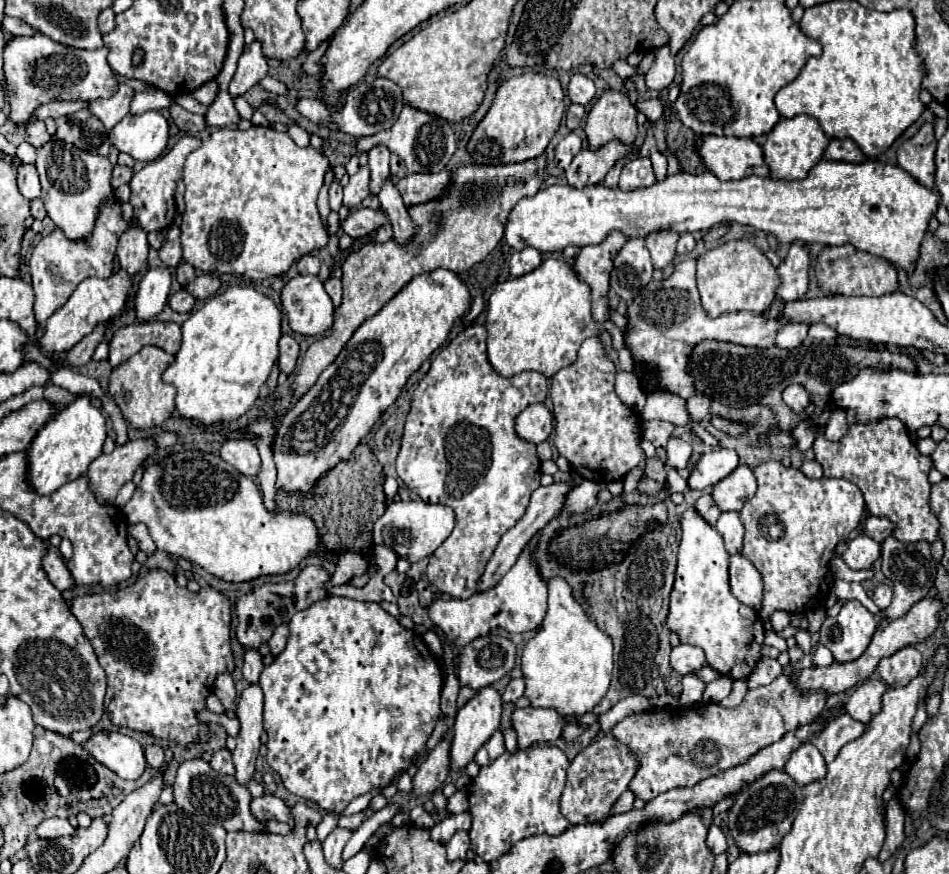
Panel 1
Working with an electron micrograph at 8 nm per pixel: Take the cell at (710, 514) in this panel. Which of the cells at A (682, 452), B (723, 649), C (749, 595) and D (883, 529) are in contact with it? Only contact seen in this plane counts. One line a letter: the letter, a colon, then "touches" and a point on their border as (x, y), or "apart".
A: apart
B: touches (702, 517)
C: apart
D: apart

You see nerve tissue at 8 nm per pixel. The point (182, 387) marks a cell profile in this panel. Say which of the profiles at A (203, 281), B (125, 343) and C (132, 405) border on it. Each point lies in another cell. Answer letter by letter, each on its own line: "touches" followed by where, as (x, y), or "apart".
A: touches (212, 296)
B: touches (181, 339)
C: touches (169, 383)

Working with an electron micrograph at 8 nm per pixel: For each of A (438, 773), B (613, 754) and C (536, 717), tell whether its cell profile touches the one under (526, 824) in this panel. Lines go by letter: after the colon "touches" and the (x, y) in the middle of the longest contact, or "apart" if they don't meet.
A: apart
B: touches (560, 796)
C: touches (535, 744)

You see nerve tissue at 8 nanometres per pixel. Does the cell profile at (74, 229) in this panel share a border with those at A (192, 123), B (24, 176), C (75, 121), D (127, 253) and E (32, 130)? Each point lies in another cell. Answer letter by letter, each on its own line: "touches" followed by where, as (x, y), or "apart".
A: apart
B: touches (39, 180)
C: touches (79, 147)
D: apart
E: touches (45, 143)

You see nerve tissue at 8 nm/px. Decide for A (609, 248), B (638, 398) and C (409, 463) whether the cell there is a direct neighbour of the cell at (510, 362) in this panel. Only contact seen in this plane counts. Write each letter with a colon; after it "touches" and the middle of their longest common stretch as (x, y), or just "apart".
A: touches (590, 295)
B: touches (625, 371)
C: touches (495, 369)

